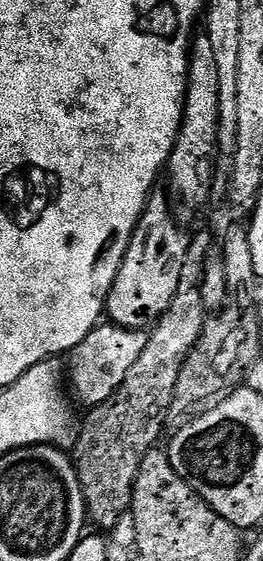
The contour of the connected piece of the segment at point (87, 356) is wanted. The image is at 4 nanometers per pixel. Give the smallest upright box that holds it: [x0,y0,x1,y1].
[66,325,146,408]

